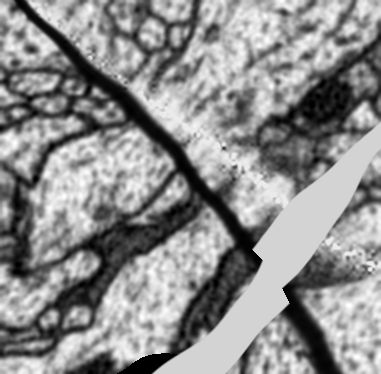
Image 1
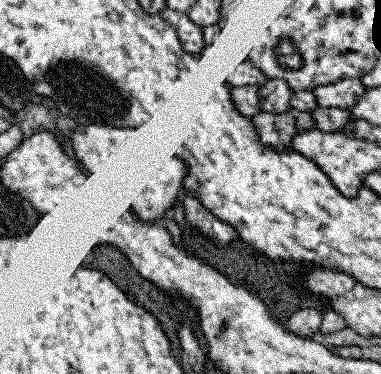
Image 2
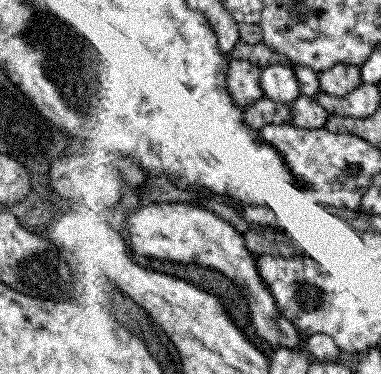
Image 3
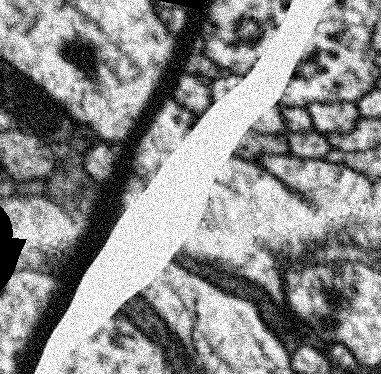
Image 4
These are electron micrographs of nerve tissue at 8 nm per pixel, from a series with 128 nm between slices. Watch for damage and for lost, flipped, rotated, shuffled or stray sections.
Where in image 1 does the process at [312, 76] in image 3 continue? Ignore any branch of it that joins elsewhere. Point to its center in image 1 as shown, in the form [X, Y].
[73, 87]

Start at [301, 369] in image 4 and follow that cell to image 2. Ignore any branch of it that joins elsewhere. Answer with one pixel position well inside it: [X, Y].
[304, 324]

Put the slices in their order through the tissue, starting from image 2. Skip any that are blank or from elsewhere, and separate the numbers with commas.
2, 1, 4, 3

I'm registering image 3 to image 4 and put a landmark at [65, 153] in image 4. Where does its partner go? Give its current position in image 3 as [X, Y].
[43, 171]

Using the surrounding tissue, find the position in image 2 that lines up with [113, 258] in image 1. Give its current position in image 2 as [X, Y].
[270, 280]

